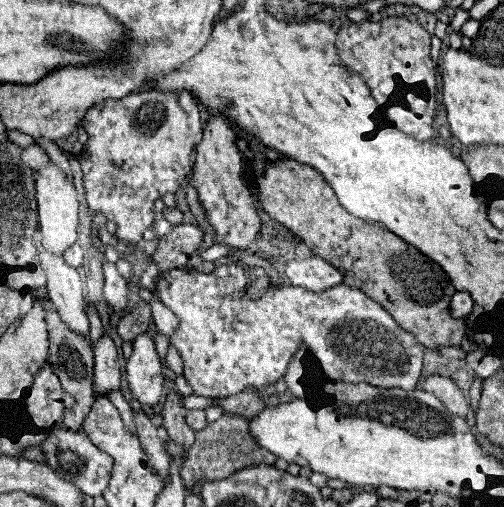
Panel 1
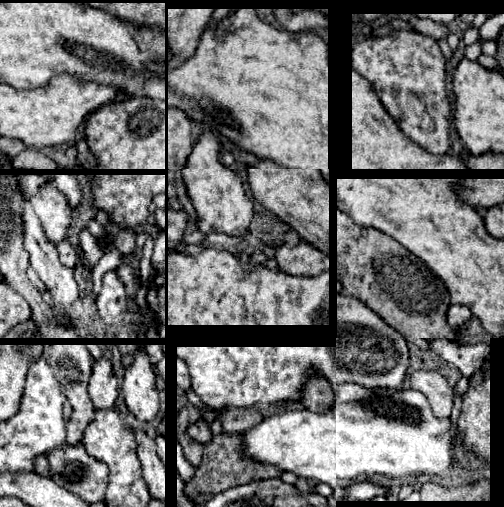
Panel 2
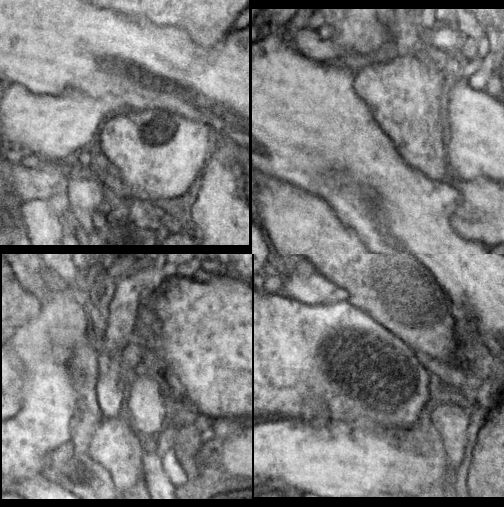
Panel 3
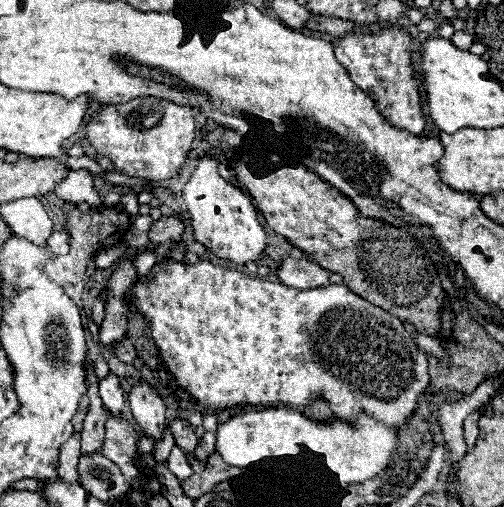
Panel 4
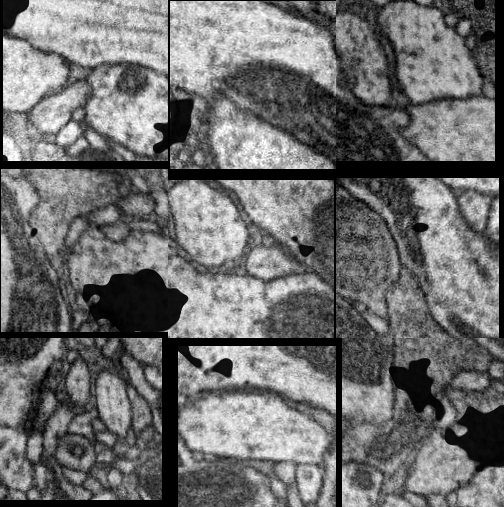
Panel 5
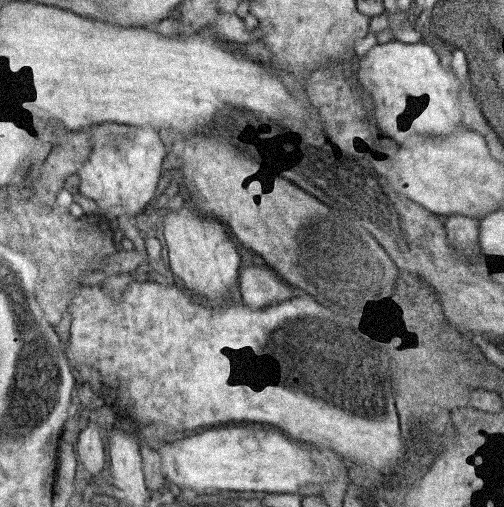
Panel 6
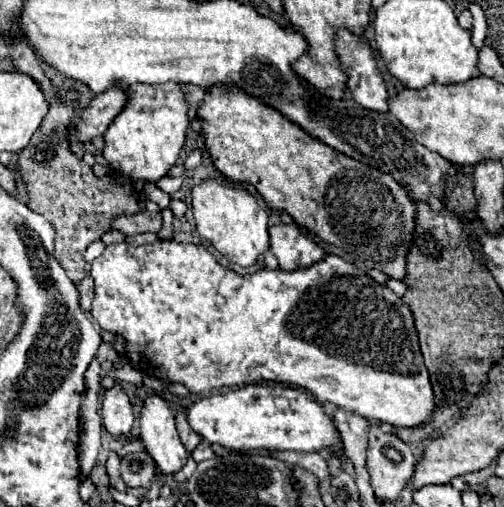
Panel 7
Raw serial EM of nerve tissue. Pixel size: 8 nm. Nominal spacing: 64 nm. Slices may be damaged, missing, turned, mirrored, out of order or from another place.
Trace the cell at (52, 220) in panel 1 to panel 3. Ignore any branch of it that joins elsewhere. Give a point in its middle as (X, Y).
(59, 205)

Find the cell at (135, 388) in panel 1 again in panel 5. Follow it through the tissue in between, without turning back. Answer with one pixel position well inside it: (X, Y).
(114, 408)

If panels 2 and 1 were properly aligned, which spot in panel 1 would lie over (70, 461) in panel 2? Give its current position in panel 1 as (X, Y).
(73, 455)

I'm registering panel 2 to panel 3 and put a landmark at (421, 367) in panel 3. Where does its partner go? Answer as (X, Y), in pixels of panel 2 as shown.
(402, 338)

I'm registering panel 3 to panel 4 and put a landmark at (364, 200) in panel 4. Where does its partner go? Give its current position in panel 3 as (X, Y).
(374, 234)

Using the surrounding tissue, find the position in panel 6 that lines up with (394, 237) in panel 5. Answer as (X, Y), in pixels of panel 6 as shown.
(391, 258)

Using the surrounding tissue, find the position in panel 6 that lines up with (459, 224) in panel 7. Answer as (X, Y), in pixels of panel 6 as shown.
(431, 272)

